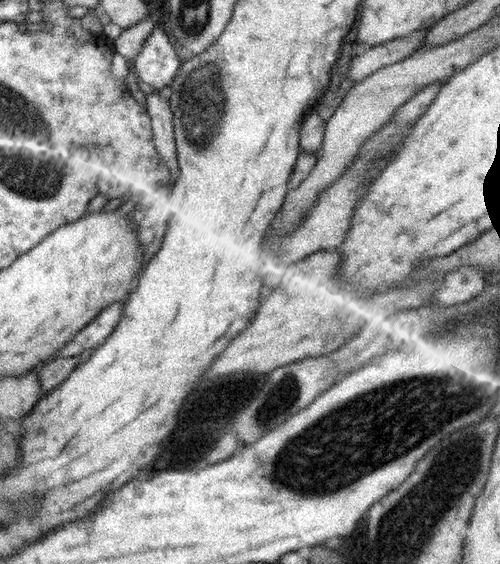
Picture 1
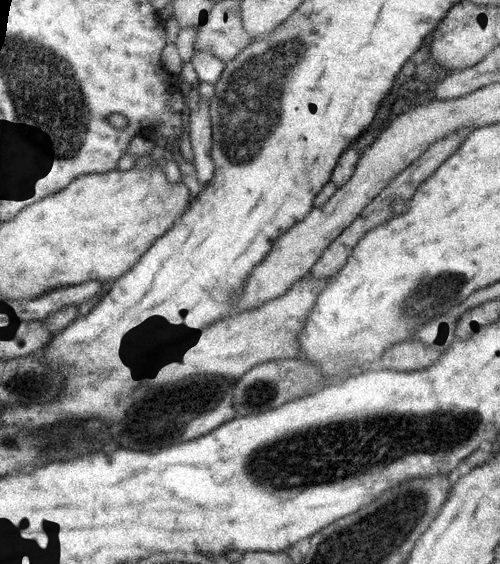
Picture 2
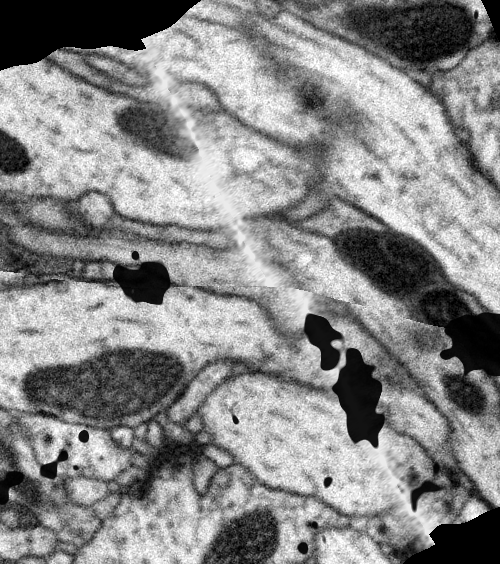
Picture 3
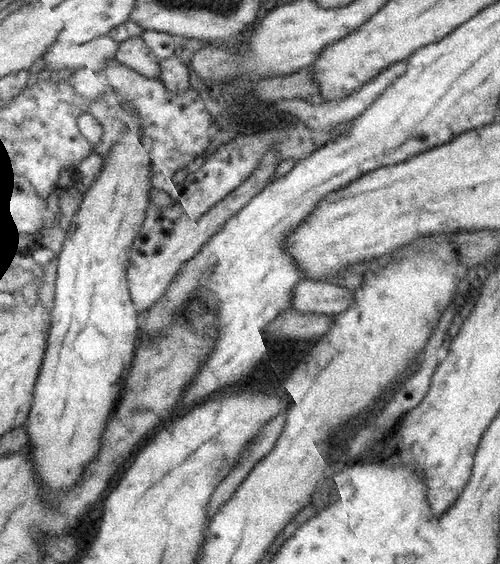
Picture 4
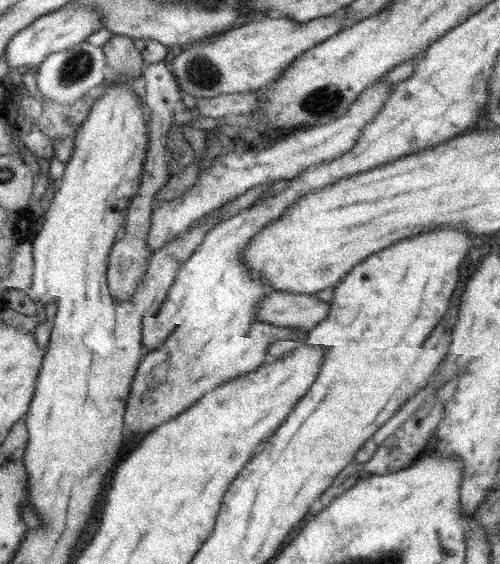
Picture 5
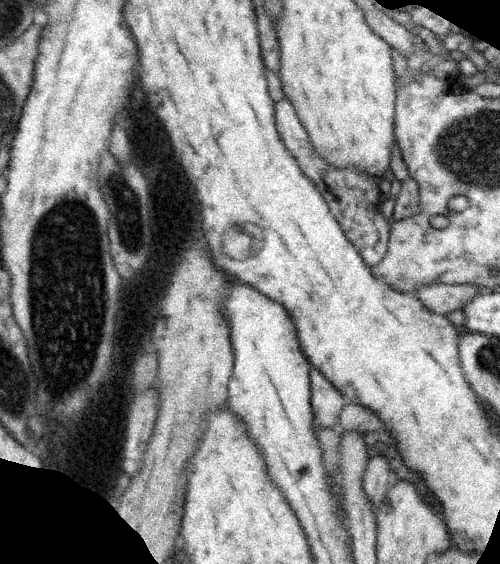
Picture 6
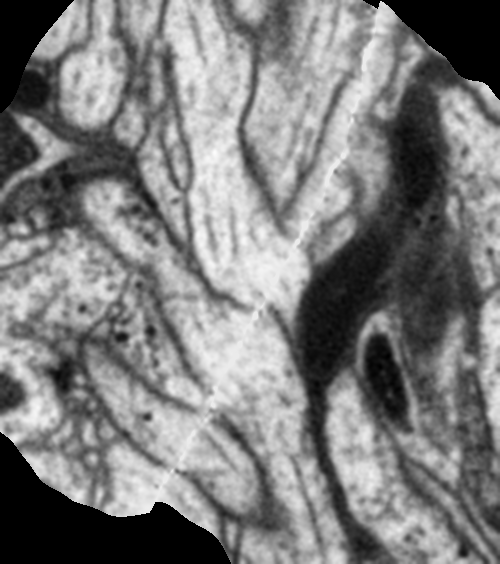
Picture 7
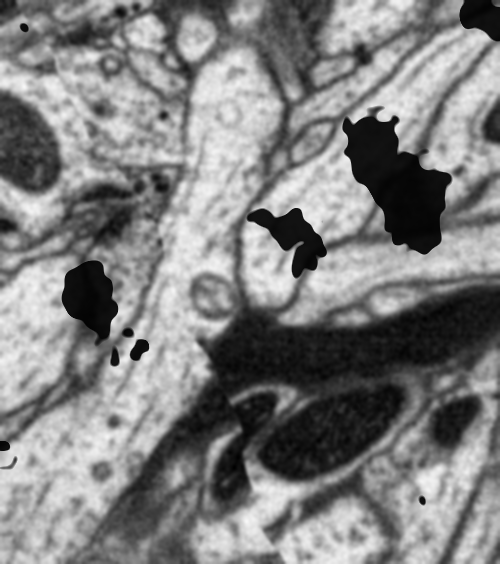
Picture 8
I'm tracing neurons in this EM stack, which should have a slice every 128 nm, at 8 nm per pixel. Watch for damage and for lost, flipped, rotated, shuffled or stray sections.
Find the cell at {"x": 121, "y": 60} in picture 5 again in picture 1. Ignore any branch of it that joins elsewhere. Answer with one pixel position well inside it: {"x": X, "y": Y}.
{"x": 159, "y": 110}

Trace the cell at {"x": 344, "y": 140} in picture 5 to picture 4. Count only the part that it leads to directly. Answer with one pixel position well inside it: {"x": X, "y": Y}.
{"x": 170, "y": 237}

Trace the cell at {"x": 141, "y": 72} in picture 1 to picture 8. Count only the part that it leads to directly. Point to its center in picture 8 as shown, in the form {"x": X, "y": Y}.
{"x": 149, "y": 32}

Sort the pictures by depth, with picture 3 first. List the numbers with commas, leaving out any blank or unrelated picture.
3, 2, 1, 6, 8, 7, 4, 5

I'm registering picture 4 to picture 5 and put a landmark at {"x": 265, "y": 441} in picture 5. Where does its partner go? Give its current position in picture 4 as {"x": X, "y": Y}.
{"x": 257, "y": 449}

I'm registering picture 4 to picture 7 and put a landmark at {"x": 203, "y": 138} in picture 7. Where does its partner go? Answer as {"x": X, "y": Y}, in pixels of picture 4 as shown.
{"x": 343, "y": 150}

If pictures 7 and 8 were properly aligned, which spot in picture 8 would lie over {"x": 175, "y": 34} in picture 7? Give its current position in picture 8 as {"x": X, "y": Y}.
{"x": 412, "y": 66}

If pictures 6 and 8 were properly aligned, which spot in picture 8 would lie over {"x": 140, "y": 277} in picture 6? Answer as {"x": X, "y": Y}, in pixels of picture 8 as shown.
{"x": 294, "y": 368}

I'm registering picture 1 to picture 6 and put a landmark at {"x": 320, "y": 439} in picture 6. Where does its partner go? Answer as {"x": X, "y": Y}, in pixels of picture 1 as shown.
{"x": 345, "y": 140}

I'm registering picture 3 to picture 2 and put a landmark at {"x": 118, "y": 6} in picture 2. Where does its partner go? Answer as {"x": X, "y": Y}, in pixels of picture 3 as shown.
{"x": 116, "y": 555}

